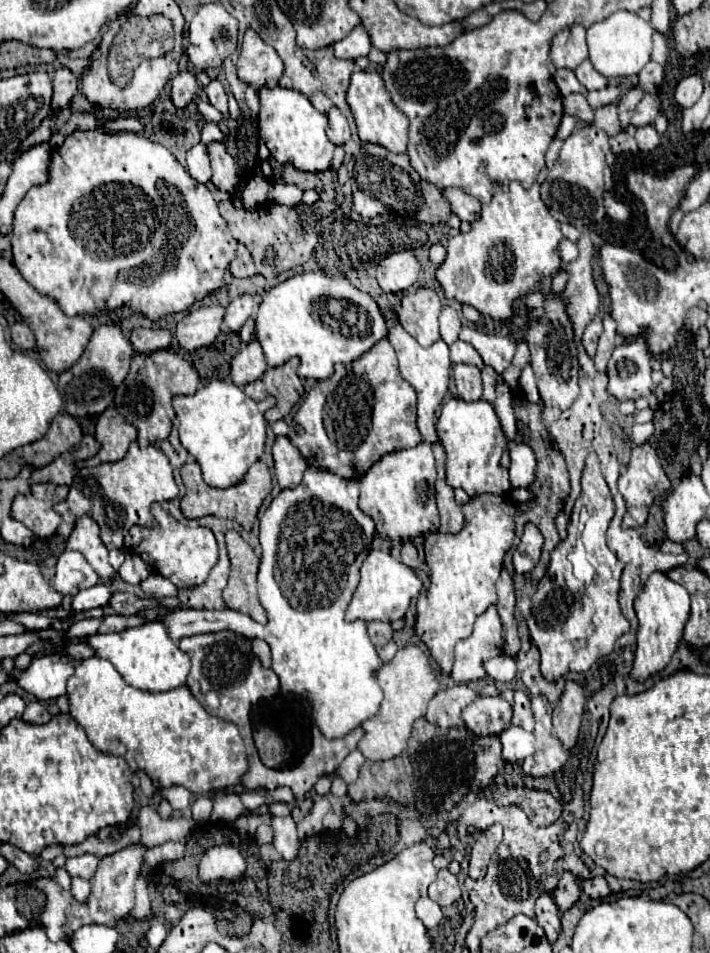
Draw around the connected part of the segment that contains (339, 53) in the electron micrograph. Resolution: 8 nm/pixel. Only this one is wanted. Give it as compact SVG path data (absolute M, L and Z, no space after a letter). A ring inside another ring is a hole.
M357 26L343 40L333 44L335 56L345 58L345 60L357 60L359 56L367 56L371 48L373 48L371 46L371 36L363 26Z

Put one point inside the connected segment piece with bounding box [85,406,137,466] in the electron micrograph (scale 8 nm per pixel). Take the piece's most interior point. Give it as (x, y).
(115, 435)

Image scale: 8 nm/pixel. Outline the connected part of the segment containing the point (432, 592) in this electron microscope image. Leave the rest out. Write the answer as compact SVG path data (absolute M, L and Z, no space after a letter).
M495 494L475 496L467 504L463 504L463 514L465 514L465 526L461 532L457 534L433 532L425 540L425 562L429 566L431 584L425 592L421 592L417 600L415 632L427 644L431 656L437 660L441 670L447 674L451 672L453 666L455 644L473 632L473 624L479 614L483 614L491 604L497 604L495 582L503 568L503 556L511 548L515 538L515 504L509 496L495 496Z

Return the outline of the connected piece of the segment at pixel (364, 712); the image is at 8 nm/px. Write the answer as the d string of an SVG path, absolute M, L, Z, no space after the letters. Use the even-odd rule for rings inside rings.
M307 468L297 488L281 490L273 498L271 506L261 518L261 564L257 574L259 600L267 612L269 622L262 625L249 616L234 610L173 610L163 618L173 640L185 636L231 630L245 638L263 638L271 646L272 670L279 677L281 690L292 694L303 694L309 698L315 722L325 738L339 738L361 726L369 716L379 710L383 692L377 684L377 672L381 660L367 636L367 624L363 620L345 622L345 608L359 584L359 568L371 550L375 536L375 522L359 508L359 482L335 476L321 468Z

